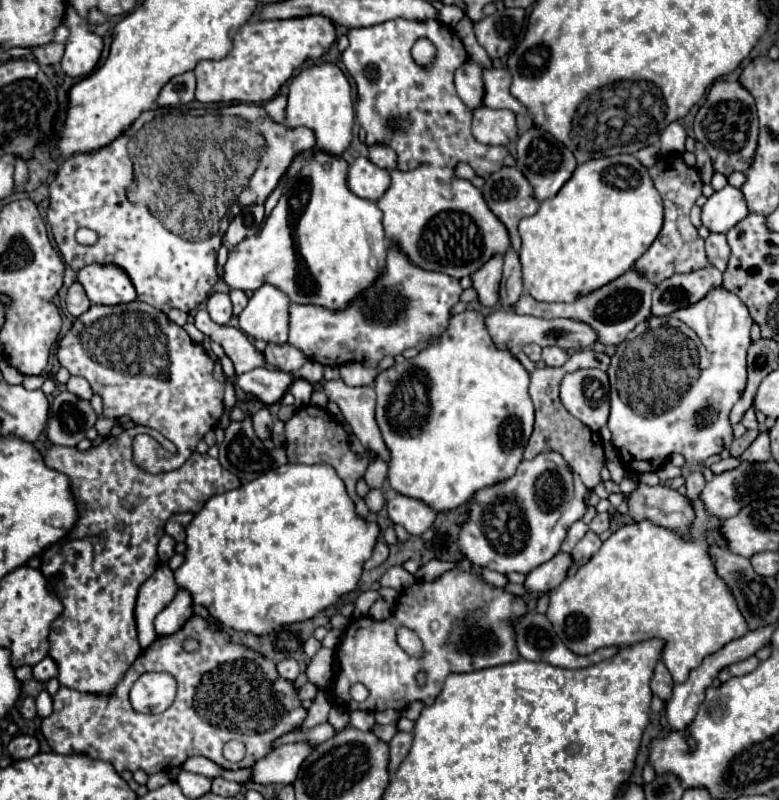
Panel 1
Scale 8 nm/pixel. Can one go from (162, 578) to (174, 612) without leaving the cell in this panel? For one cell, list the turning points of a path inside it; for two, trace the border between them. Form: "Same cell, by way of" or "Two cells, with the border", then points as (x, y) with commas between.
Two cells, with the border (157, 637), (154, 620), (172, 602), (179, 588)

